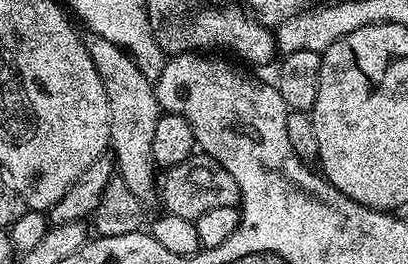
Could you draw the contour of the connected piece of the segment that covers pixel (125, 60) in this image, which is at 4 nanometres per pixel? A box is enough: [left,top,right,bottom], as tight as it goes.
[83,35,161,205]

